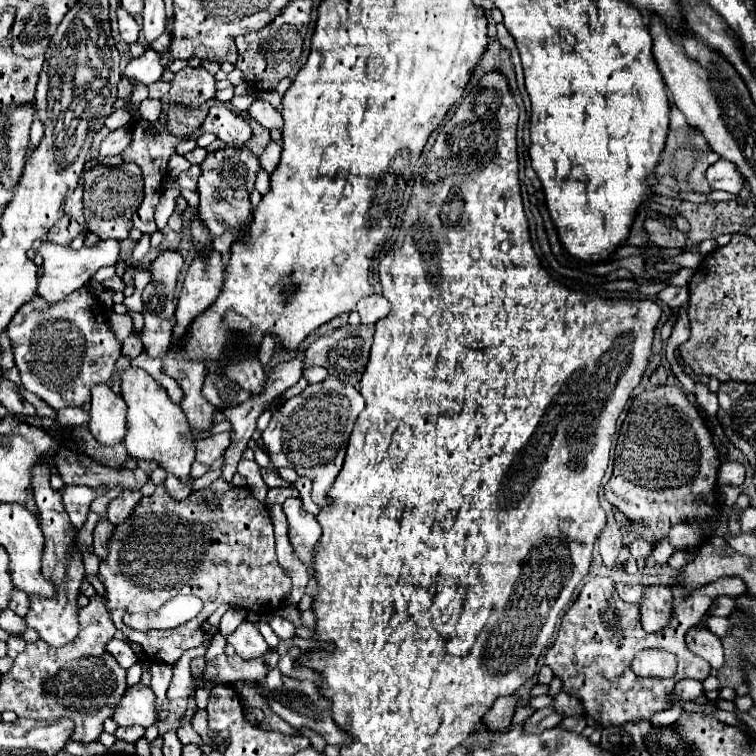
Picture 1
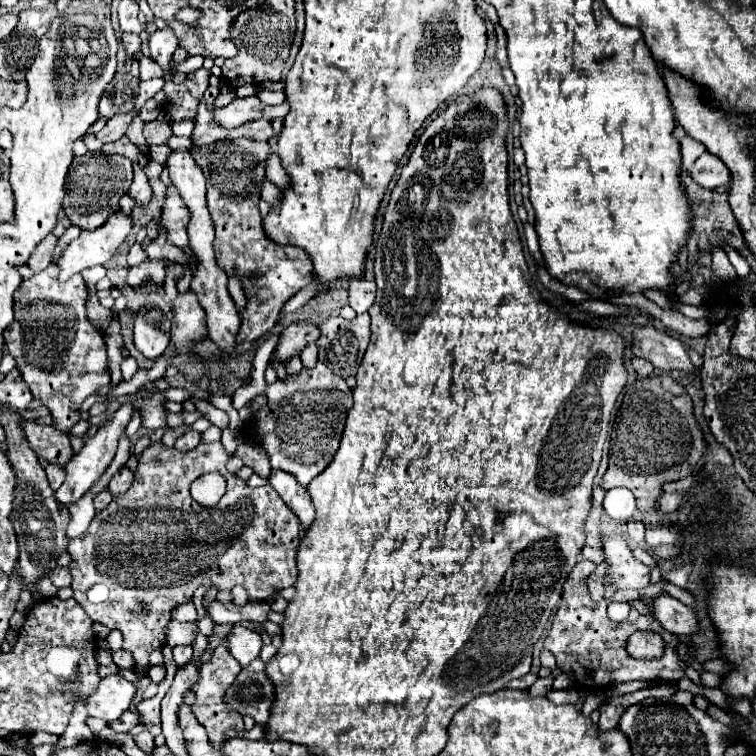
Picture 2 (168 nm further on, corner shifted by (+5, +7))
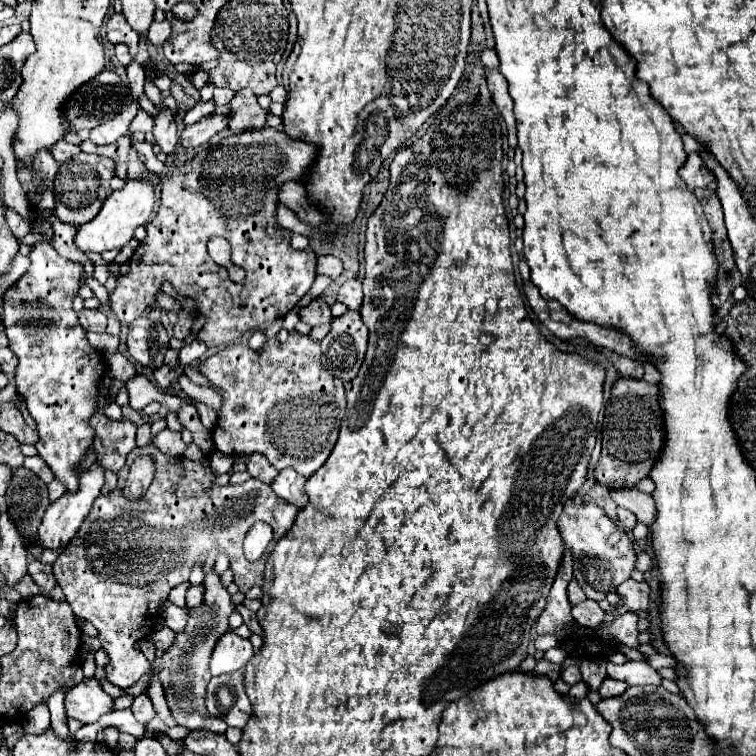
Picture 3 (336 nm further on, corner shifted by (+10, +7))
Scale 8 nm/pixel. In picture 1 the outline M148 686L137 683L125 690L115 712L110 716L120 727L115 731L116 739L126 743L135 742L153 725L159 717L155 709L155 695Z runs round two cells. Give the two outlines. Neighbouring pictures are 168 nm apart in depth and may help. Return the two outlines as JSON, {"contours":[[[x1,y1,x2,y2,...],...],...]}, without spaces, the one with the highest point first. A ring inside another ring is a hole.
{"contours":[[[143,683,128,687,110,718,121,727,139,725,148,728,153,725,159,714,154,706,156,696,151,690]],[[131,725,130,727,119,727,115,731,116,739,120,739,126,743,135,744,135,742,142,736,146,731,146,727,140,727,139,725]]]}

